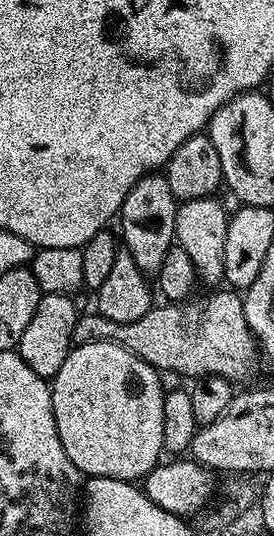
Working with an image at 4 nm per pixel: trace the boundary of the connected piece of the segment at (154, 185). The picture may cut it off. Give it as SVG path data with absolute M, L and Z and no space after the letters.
M161 173L144 175L127 193L119 212L119 239L124 250L139 265L146 277L155 277L159 269L163 269L163 261L167 253L175 245L175 217L179 202L171 193L166 176Z

